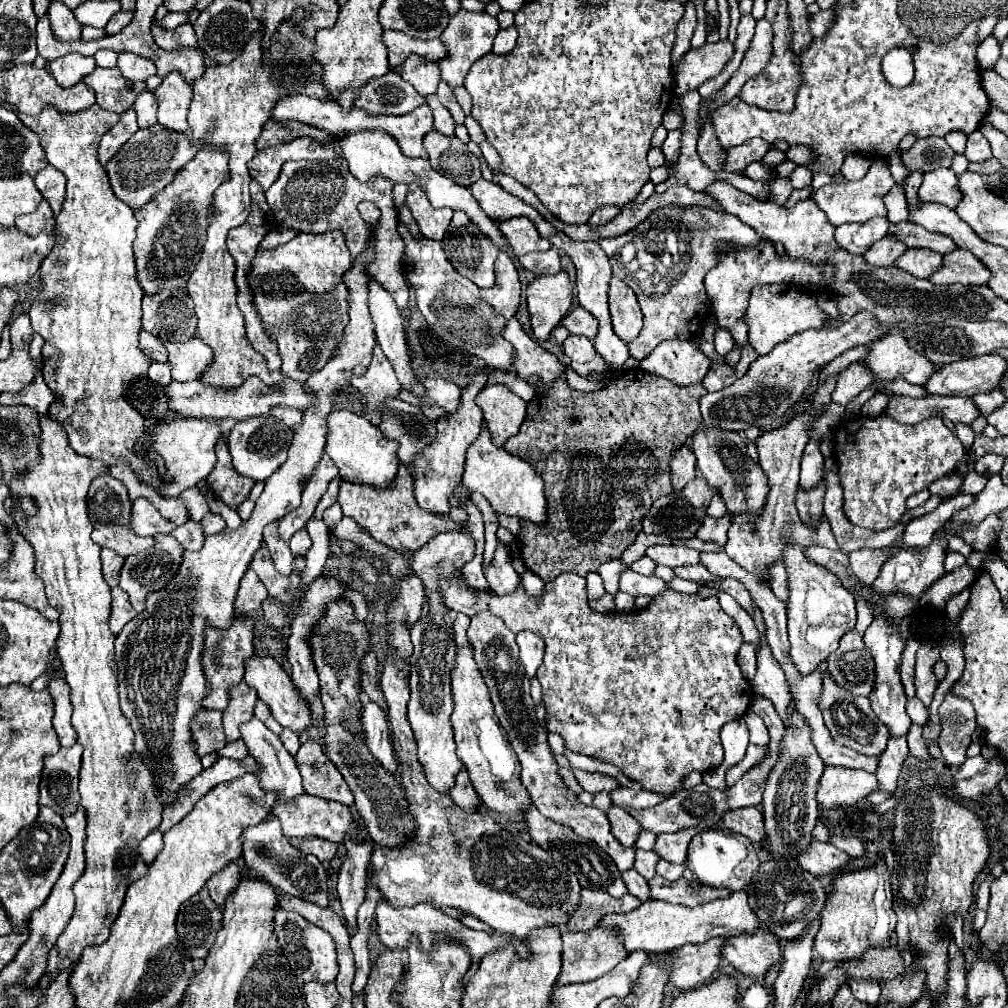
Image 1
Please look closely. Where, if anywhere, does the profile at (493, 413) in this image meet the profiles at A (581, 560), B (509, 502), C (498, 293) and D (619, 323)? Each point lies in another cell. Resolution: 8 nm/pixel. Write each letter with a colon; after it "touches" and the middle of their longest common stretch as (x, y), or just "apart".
A: touches (519, 427)
B: touches (492, 438)
C: apart
D: apart

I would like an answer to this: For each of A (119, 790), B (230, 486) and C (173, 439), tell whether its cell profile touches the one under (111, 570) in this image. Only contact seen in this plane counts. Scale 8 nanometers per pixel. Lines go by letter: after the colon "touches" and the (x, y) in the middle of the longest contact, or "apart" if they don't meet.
A: touches (102, 570)
B: apart
C: apart

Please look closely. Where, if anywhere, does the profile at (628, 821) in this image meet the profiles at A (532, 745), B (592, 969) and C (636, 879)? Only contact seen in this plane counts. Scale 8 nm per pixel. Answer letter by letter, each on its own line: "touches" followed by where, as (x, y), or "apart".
A: touches (613, 835)
B: apart
C: apart

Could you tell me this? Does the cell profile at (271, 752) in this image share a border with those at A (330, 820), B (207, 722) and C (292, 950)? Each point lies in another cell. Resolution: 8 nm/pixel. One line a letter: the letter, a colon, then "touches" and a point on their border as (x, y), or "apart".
A: touches (291, 798)
B: apart
C: apart

